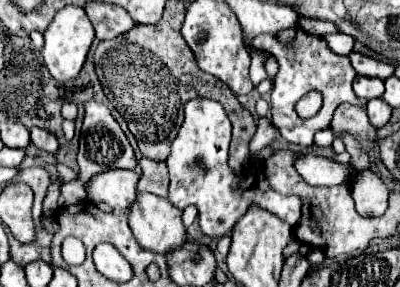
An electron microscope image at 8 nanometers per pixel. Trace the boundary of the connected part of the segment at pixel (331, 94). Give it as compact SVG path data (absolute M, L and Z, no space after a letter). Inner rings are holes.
M292 26L290 30L282 30L278 34L262 34L262 36L254 38L252 46L270 50L280 64L280 70L274 78L274 90L272 90L272 124L280 130L280 134L288 142L308 148L308 146L312 146L314 134L318 130L330 126L332 114L340 102L350 102L350 104L358 104L358 106L364 104L352 92L352 80L354 80L356 72L350 66L350 58L334 54L326 46L322 36L314 36L314 34L304 32L300 26ZM310 90L318 90L324 96L324 104L320 108L320 114L316 114L310 120L302 120L296 114L294 106Z

